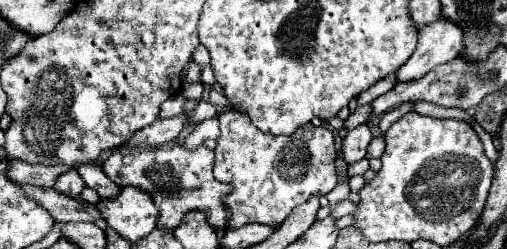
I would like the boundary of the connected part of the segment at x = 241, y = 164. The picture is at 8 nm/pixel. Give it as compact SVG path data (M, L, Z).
M227 110L219 114L221 124L221 136L217 138L215 152L215 168L213 174L219 182L231 184L235 190L231 196L225 198L225 204L231 212L229 228L239 228L249 222L261 222L261 224L281 224L287 214L303 204L311 194L327 194L337 186L337 172L335 172L335 142L333 134L325 126L313 126L311 122L305 126L299 126L289 136L273 136L263 134L259 128L255 128L245 114L237 110Z

